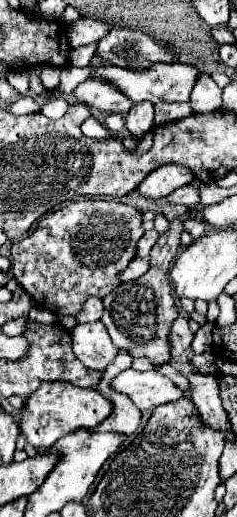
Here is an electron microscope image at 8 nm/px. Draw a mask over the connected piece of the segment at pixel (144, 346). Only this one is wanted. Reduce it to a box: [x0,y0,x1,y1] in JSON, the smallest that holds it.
[101,216,183,366]

